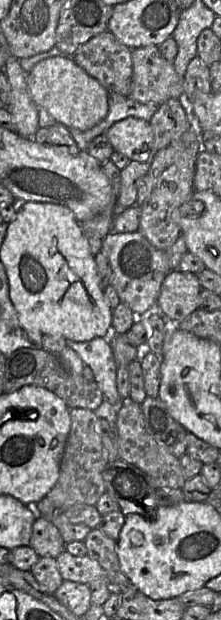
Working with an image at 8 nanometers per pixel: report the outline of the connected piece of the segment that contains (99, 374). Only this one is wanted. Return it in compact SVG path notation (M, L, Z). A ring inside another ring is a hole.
M96 337L86 342L66 340L66 344L91 368L94 381L101 389L104 400L120 407L123 399L116 387L118 366L109 339Z

